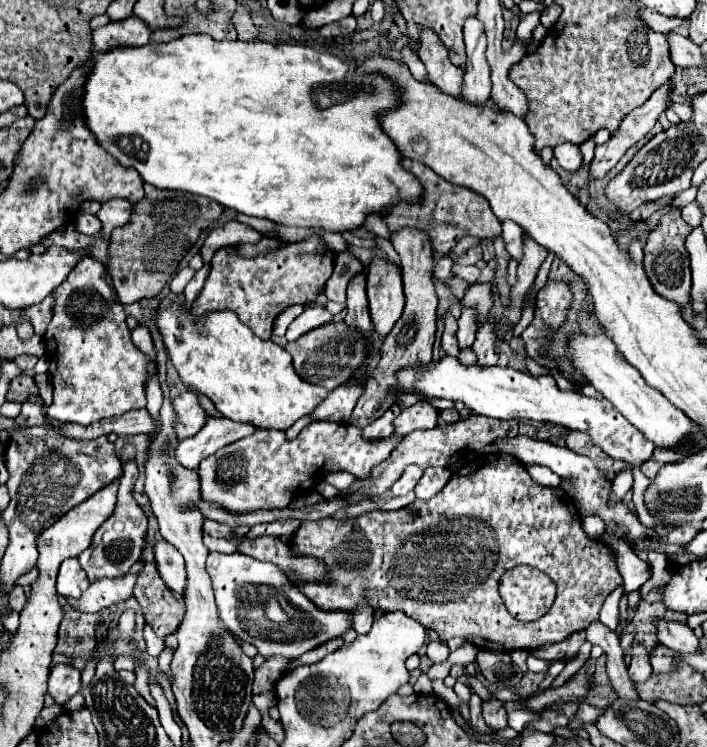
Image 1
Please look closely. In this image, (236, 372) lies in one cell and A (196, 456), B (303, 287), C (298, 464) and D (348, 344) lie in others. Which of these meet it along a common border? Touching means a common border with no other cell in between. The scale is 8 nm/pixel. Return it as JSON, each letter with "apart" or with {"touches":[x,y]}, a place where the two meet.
{"A":{"touches":[241,421]},"B":{"touches":[238,319]},"C":{"touches":[270,429]},"D":{"touches":[299,375]}}

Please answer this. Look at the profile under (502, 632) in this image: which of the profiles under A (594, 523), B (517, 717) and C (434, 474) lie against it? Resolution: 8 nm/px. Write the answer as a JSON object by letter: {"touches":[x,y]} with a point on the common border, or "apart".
{"A":{"touches":[585,532]},"B":"apart","C":{"touches":[436,493]}}

